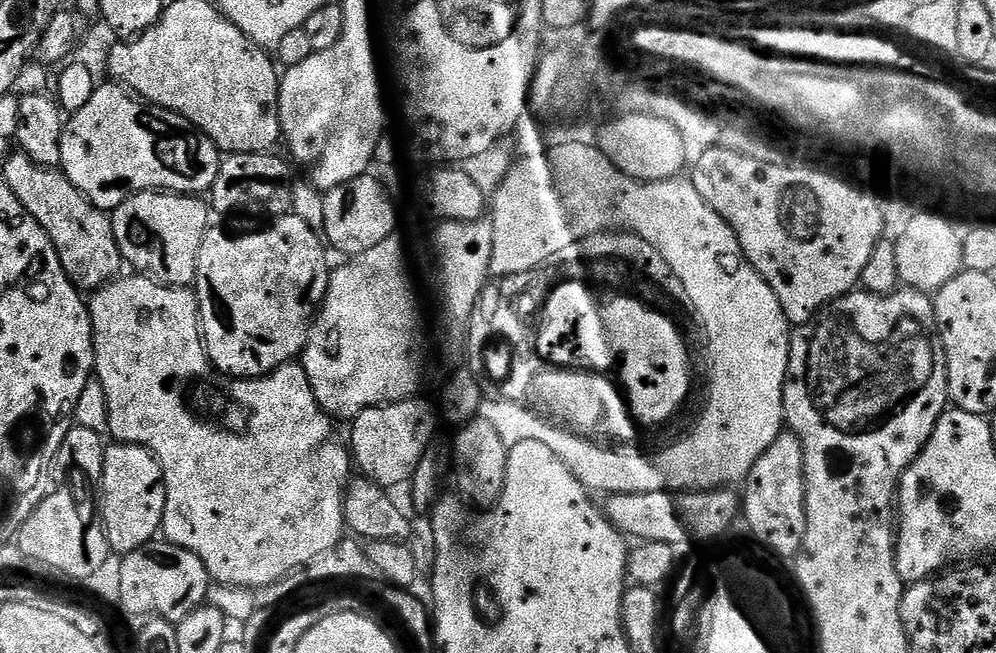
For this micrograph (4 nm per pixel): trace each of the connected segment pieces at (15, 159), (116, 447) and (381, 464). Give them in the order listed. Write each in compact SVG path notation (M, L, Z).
M23 154L9 155L3 161L2 178L18 198L26 215L34 218L52 243L55 259L62 262L67 283L73 289L91 294L121 275L122 261L114 238L112 221L94 207L83 194L55 168L39 168Z
M112 442L105 447L104 465L98 481L98 511L113 553L127 554L146 548L157 539L164 522L166 486L156 459L136 444Z
M413 398L362 410L362 414L351 421L350 428L350 455L359 475L363 479L373 480L385 490L393 490L399 484L407 485L411 481L422 454L433 443L436 416L424 398Z

